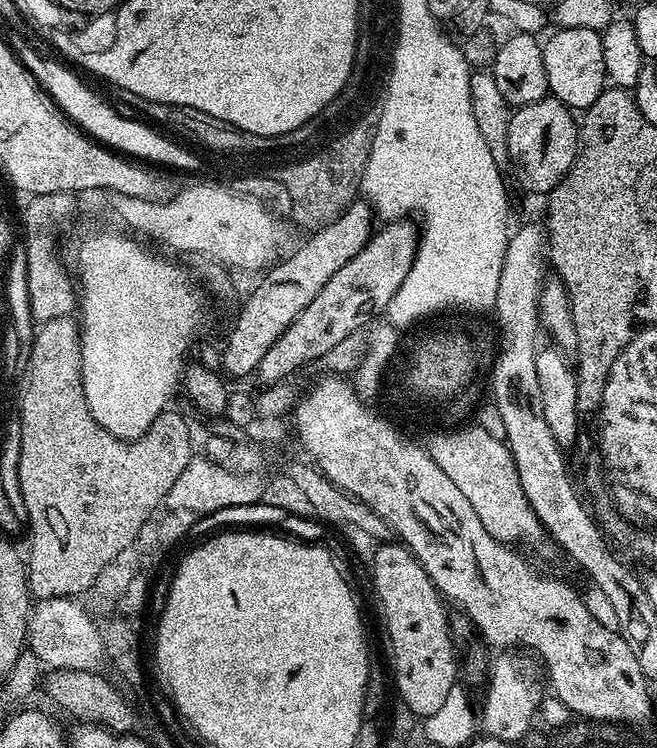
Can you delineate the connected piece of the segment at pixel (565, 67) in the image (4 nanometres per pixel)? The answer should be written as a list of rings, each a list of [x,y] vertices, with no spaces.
[[[560,28],[547,41],[543,41],[544,65],[548,91],[557,100],[573,110],[583,110],[602,94],[606,87],[602,62],[601,33],[585,28]]]

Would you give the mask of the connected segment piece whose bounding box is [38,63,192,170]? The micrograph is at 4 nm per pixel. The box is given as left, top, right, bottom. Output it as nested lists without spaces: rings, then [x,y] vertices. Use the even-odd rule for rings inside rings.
[[[53,63],[49,71],[38,77],[45,92],[51,96],[55,104],[68,115],[69,120],[77,128],[83,130],[93,140],[123,154],[128,158],[135,158],[140,162],[153,160],[156,164],[169,164],[172,168],[188,170],[192,164],[189,156],[183,155],[175,147],[165,143],[165,133],[141,122],[139,119],[131,120],[128,116],[122,116],[115,112],[102,97],[96,92],[91,92],[74,73],[60,64]],[[142,123],[142,124],[139,124]],[[158,131],[158,132],[155,132]]]

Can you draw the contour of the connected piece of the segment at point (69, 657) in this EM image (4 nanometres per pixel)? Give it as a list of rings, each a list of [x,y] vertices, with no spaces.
[[[59,596],[58,598],[35,601],[29,609],[27,622],[28,639],[26,644],[29,651],[34,653],[45,669],[55,670],[61,668],[62,670],[86,670],[87,672],[94,672],[101,667],[100,663],[105,663],[104,640],[97,621],[95,619],[91,620],[84,613],[83,608],[76,603],[78,602],[75,599]]]

